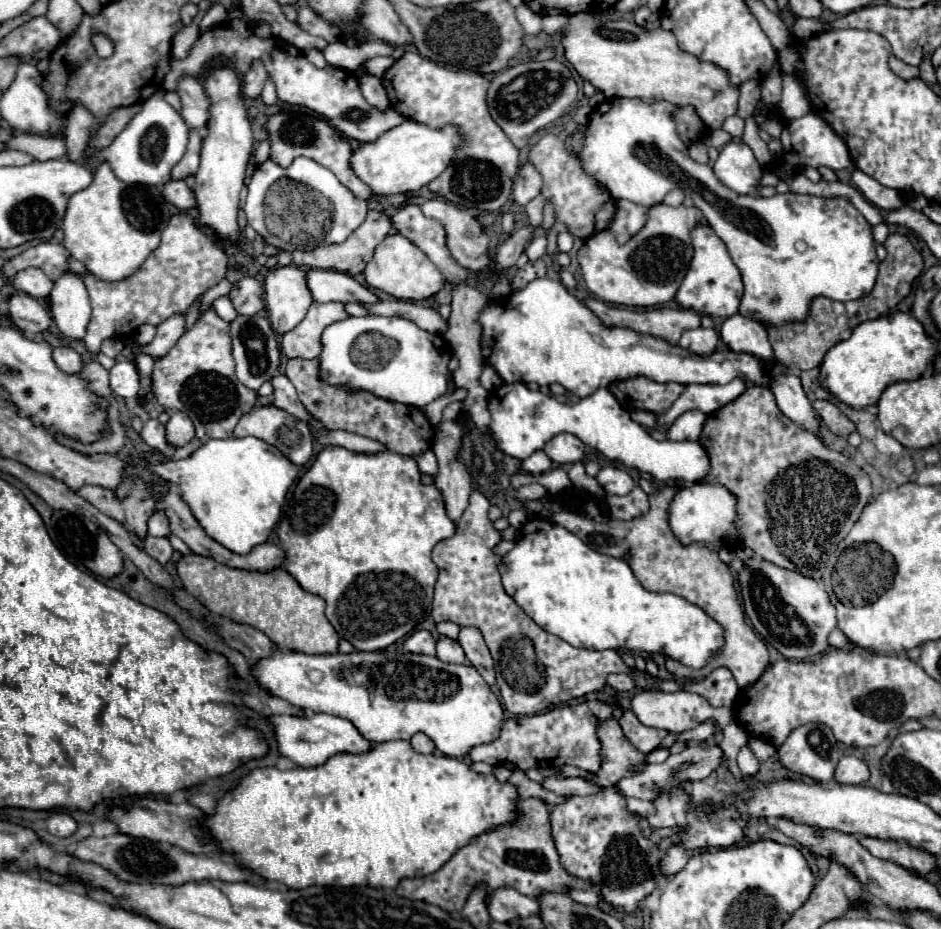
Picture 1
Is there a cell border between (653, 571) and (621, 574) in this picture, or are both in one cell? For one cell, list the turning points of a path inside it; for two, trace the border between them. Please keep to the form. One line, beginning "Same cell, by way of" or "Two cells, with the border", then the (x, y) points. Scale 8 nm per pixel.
Two cells, with the border (580, 539), (589, 548), (599, 552), (599, 554), (626, 560), (637, 580), (649, 592), (676, 594), (696, 606)

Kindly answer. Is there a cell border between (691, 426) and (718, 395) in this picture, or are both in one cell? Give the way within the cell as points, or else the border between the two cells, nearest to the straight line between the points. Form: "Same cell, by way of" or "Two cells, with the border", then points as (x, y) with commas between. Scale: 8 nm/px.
Two cells, with the border (666, 428), (673, 425), (673, 422), (678, 420), (679, 416), (682, 416), (685, 412), (701, 411), (707, 415)

